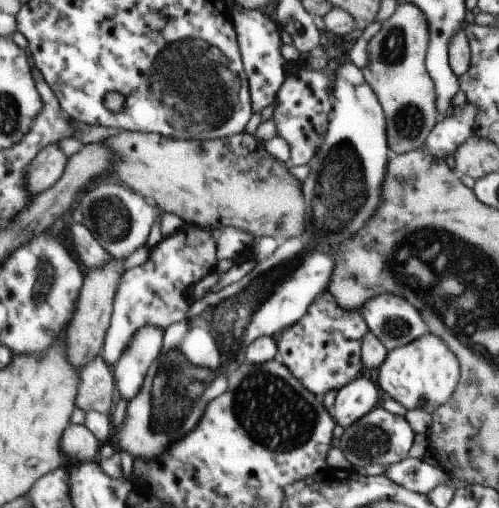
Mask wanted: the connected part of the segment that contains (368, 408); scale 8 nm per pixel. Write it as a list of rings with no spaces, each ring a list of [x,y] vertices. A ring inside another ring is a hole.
[[[363,376],[349,382],[338,392],[334,403],[334,418],[344,429],[376,409],[379,390]]]

